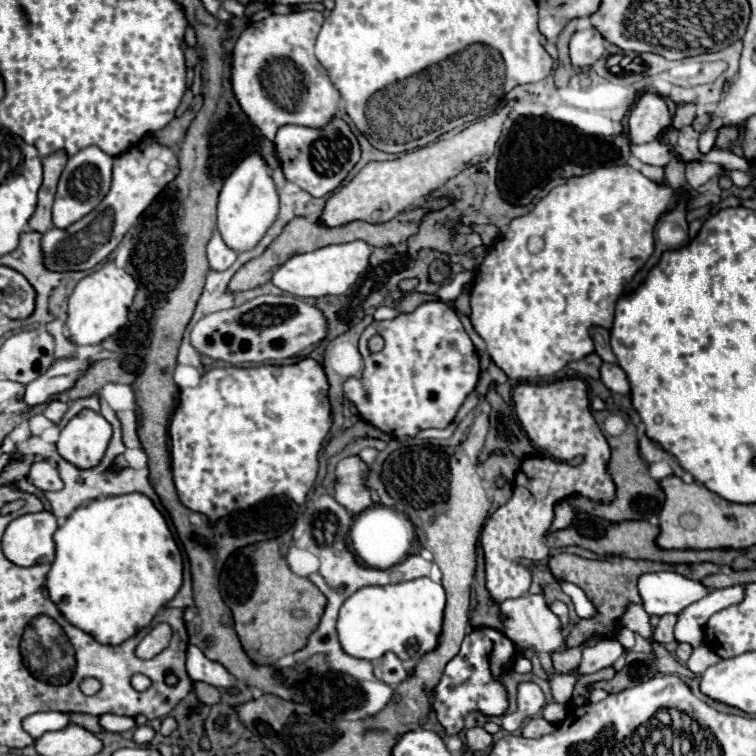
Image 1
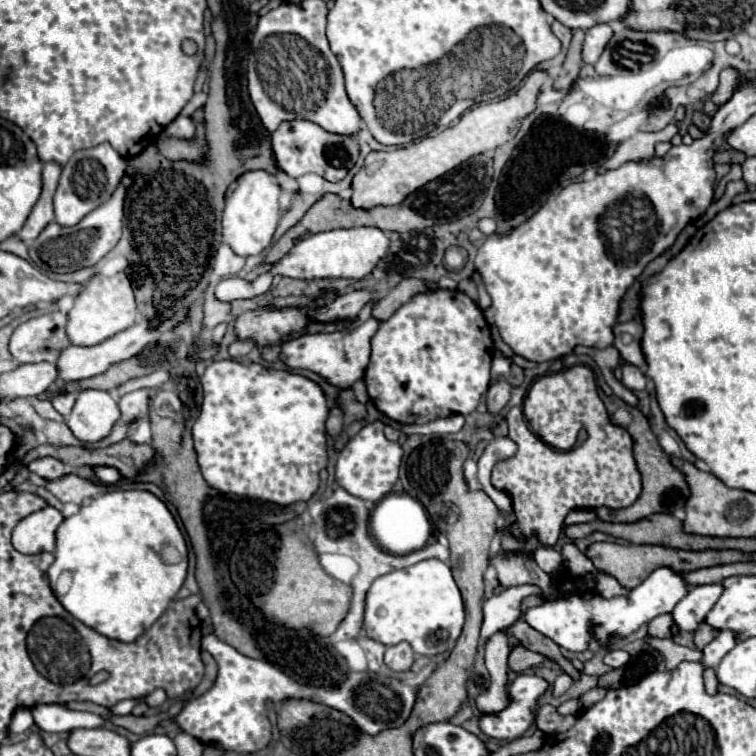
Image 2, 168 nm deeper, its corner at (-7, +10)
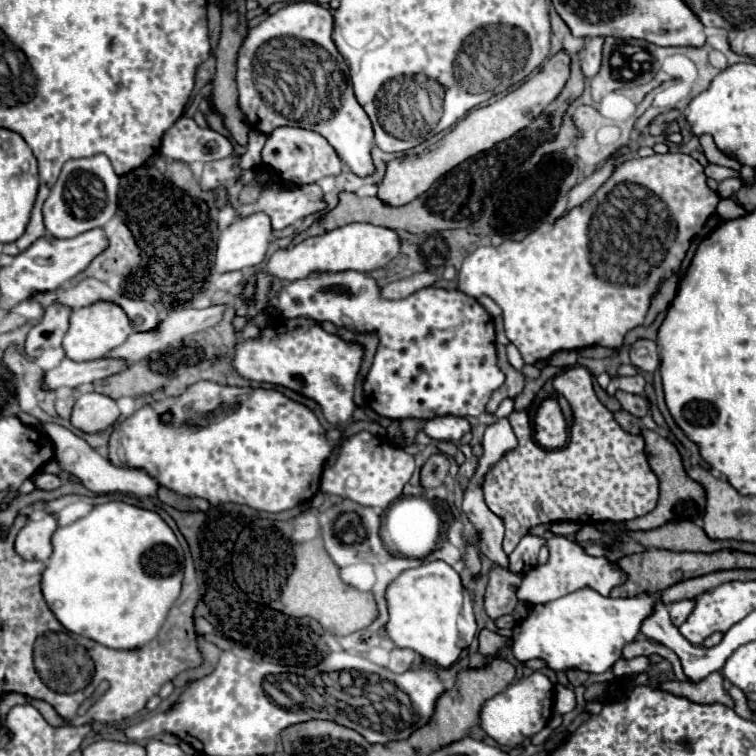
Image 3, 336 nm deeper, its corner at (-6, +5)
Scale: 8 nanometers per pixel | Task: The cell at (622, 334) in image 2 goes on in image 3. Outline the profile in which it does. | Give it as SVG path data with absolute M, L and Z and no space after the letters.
M639 339L631 345L629 349L629 357L631 363L641 369L641 371L649 371L653 373L659 365L659 353L657 353L657 345L649 339Z

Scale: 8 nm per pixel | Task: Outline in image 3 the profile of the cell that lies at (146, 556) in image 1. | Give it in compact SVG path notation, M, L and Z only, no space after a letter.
M109 501L109 503L103 503L103 505L97 505L93 507L93 511L67 525L67 527L59 527L53 535L53 553L49 557L49 563L43 571L43 577L41 577L41 591L43 591L43 597L49 605L49 609L53 611L53 615L57 617L57 621L71 633L77 633L77 635L83 635L87 639L93 639L97 641L99 645L103 647L109 647L109 649L139 649L143 645L147 645L155 635L157 631L161 629L171 605L175 603L175 599L179 597L179 591L181 591L181 581L183 581L183 567L181 567L181 545L175 537L175 533L169 529L169 525L153 511L147 511L147 509L141 509L141 507L135 507L135 505L129 505L129 503L123 503L123 501Z

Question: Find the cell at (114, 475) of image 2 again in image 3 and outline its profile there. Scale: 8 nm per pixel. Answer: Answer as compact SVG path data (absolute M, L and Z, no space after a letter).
M45 423L41 427L47 433L47 437L53 441L55 459L61 465L61 469L79 477L81 483L89 491L93 491L93 493L117 493L119 491L119 493L131 493L137 497L157 497L159 483L153 477L149 477L147 473L143 473L139 469L123 469L123 467L111 465L101 453L97 453L93 447L89 447L89 443L83 437L75 435L71 429L67 429L59 423Z

